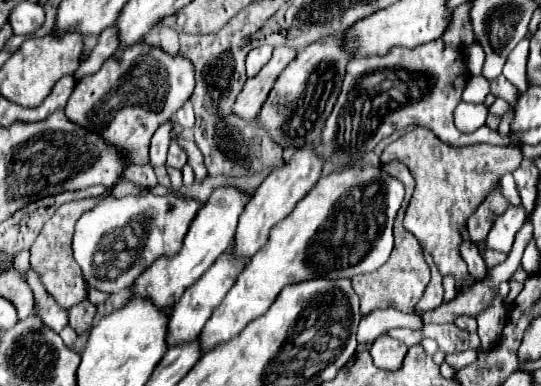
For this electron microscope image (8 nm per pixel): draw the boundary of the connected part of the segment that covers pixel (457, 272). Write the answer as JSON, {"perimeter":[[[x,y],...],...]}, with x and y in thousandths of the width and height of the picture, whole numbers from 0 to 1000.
{"perimeter":[[[773,326],[713,378],[702,415],[739,415],[754,430],[769,466],[769,503],[762,503],[747,585],[754,585],[754,596],[773,617],[776,637],[802,668],[802,684],[817,715],[839,710],[843,741],[869,741],[876,720],[865,715],[861,679],[850,663],[854,596],[861,596],[861,570],[884,539],[891,513],[898,513],[902,492],[909,492],[909,482],[932,451],[961,430],[961,378],[880,373],[843,383],[813,368],[813,358],[806,358],[806,347],[799,347],[791,332]]]}

